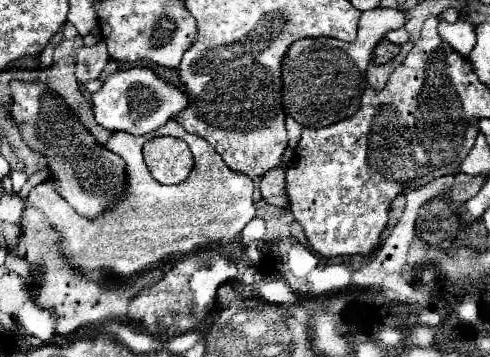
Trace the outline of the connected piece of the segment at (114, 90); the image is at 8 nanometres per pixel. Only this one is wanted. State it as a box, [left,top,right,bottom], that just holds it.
[93,68,187,136]

